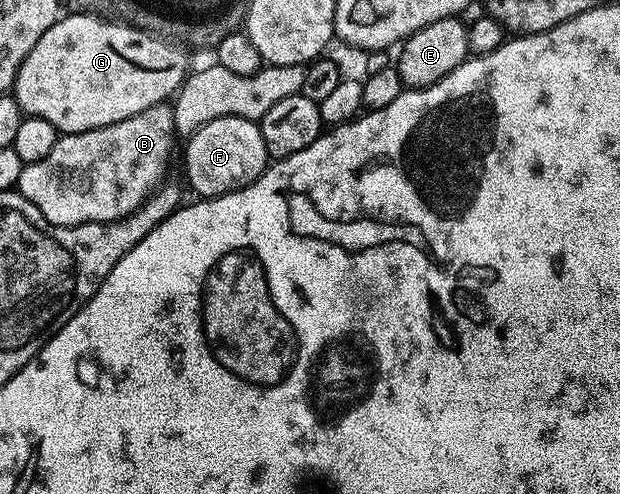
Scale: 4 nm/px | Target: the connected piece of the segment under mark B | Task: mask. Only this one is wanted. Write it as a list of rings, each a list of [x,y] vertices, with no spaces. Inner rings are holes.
[[[167,103],[149,107],[145,111],[141,111],[129,119],[121,119],[121,123],[97,127],[93,131],[85,131],[84,133],[68,133],[60,136],[59,141],[53,147],[53,151],[49,151],[49,155],[45,159],[24,164],[17,186],[18,196],[22,198],[30,208],[36,209],[39,216],[42,217],[44,221],[48,221],[51,225],[68,226],[84,225],[85,223],[101,223],[102,221],[119,221],[122,217],[127,217],[129,214],[135,213],[143,208],[148,198],[162,186],[159,184],[162,183],[163,176],[167,173],[167,164],[171,161],[171,148],[175,145],[175,136],[177,136],[175,114],[172,106]]]

